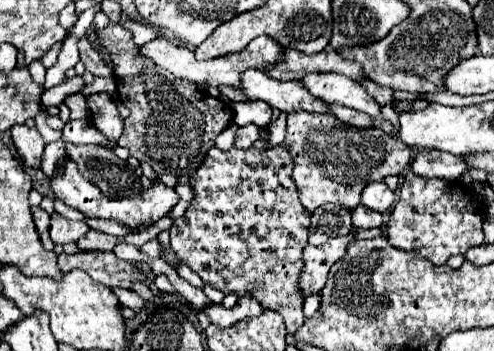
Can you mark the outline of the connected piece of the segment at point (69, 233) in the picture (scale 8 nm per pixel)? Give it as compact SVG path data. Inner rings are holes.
M59 213L51 215L51 239L53 243L77 243L89 231L83 221L69 221Z

